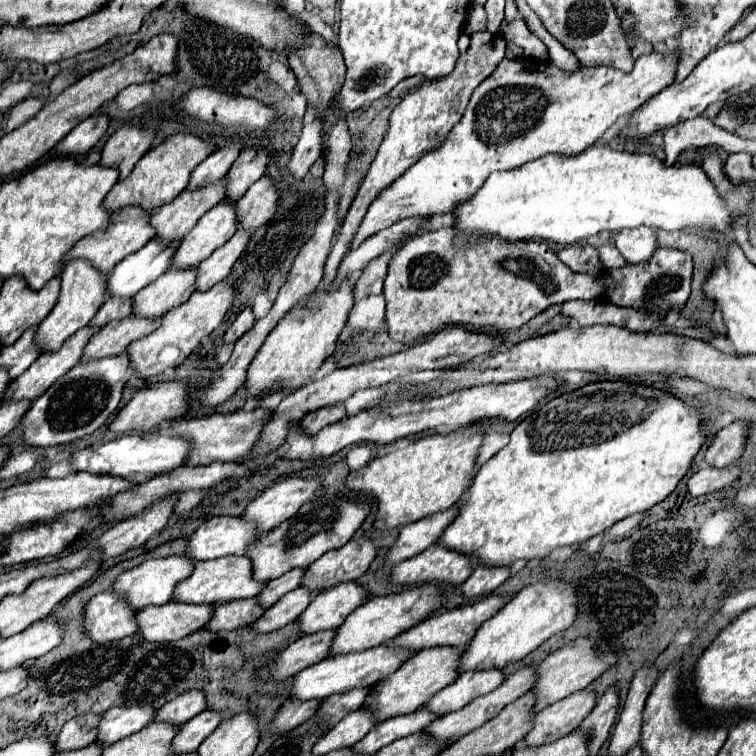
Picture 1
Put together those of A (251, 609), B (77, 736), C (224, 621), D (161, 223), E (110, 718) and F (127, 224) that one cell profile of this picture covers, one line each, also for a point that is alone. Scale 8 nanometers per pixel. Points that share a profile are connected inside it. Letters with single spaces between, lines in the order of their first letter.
A C
B
D
E
F

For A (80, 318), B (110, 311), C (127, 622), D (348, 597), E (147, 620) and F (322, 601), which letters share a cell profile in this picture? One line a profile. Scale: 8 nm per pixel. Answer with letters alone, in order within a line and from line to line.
A
B
C
D F
E

